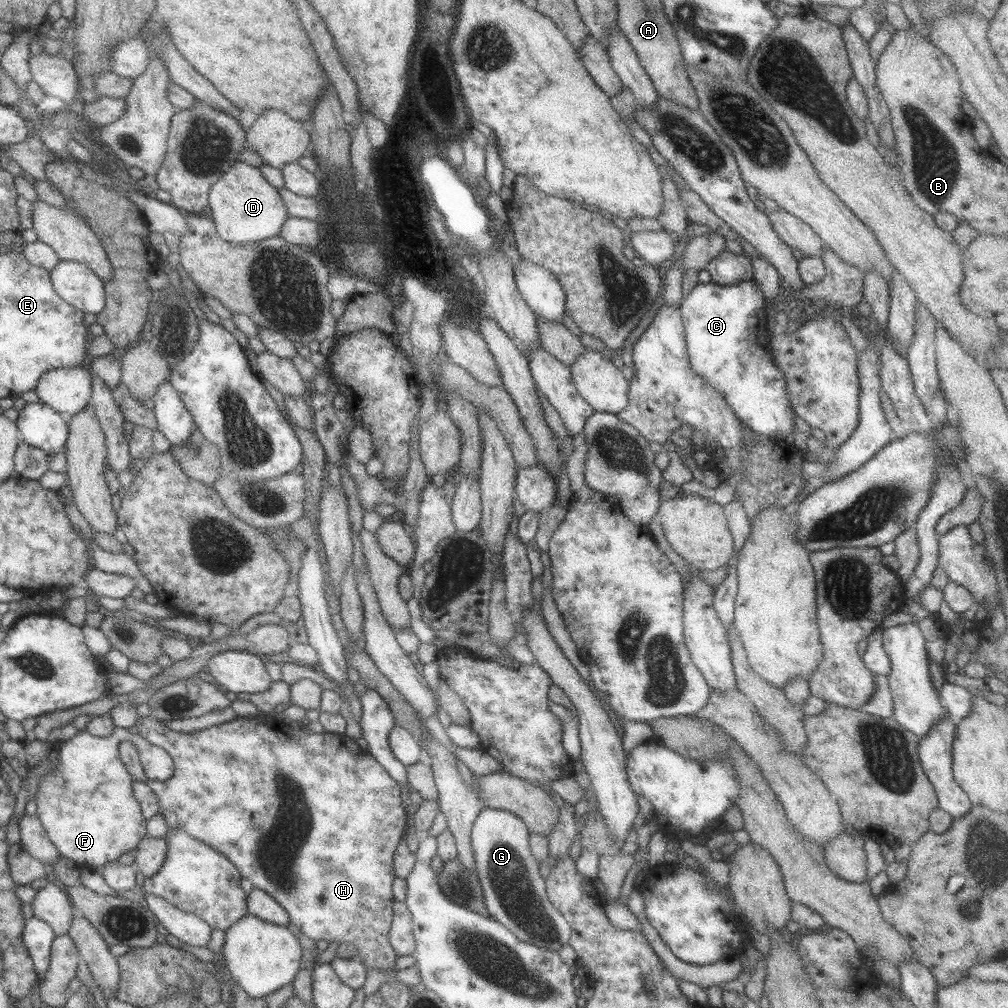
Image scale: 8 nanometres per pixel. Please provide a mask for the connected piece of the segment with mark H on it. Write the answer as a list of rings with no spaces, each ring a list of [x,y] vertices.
[[[261,714],[251,717],[236,717],[230,722],[188,733],[176,732],[152,716],[139,717],[133,730],[150,744],[166,750],[173,758],[174,774],[164,782],[155,781],[146,778],[145,770],[140,764],[137,746],[133,742],[124,741],[119,746],[120,758],[133,780],[148,784],[158,798],[159,812],[164,815],[168,828],[184,829],[190,836],[213,846],[218,852],[226,855],[226,858],[238,867],[244,878],[251,880],[254,887],[268,893],[282,905],[282,908],[287,910],[291,922],[308,938],[315,941],[351,942],[359,950],[358,958],[364,966],[379,968],[382,972],[383,970],[399,970],[395,966],[399,957],[392,948],[388,935],[393,921],[393,902],[395,901],[394,895],[392,895],[392,882],[397,877],[393,869],[393,854],[402,837],[407,834],[408,813],[404,811],[400,798],[401,784],[398,784],[370,753],[364,751],[353,738],[344,733],[316,733],[307,728],[294,729],[287,721],[283,721],[278,716],[267,718]]]

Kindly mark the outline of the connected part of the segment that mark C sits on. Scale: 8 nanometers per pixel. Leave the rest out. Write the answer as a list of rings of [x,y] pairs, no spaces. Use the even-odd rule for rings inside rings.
[[[754,280],[728,286],[713,281],[698,283],[683,298],[679,310],[685,326],[689,359],[694,370],[721,392],[737,418],[753,432],[766,437],[784,439],[791,430],[794,431],[793,418],[796,414],[789,403],[785,378],[775,365],[771,353],[771,341],[767,331],[767,301],[762,287]]]

